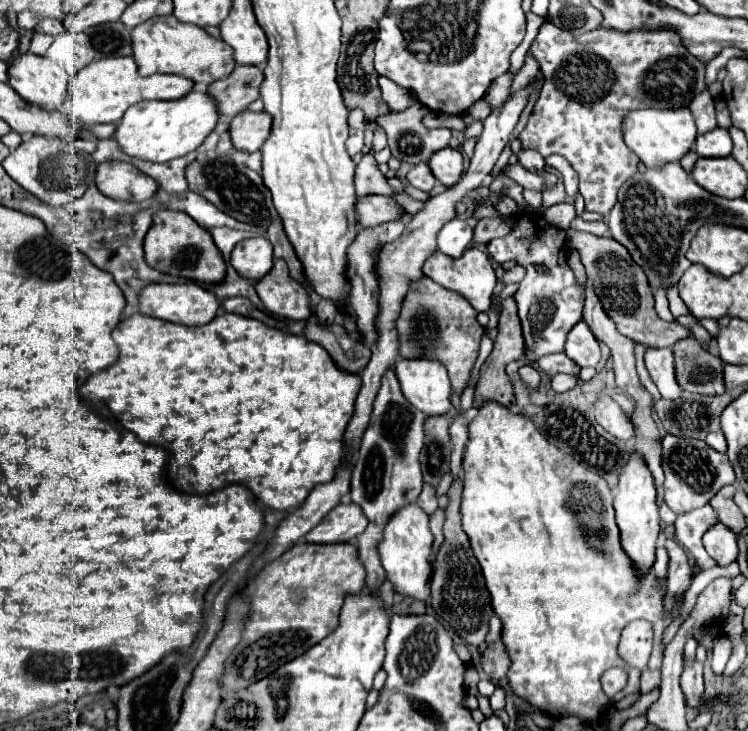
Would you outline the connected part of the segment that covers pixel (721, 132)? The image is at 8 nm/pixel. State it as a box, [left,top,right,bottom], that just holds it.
[696,127,732,157]

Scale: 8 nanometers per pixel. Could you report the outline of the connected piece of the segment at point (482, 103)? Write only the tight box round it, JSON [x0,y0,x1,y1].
[463,99,490,127]

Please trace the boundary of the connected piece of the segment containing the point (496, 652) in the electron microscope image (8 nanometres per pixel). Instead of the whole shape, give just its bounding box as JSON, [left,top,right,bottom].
[482,615,510,681]

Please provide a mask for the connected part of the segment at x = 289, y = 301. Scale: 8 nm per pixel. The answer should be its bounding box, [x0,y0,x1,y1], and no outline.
[256,259,312,321]

